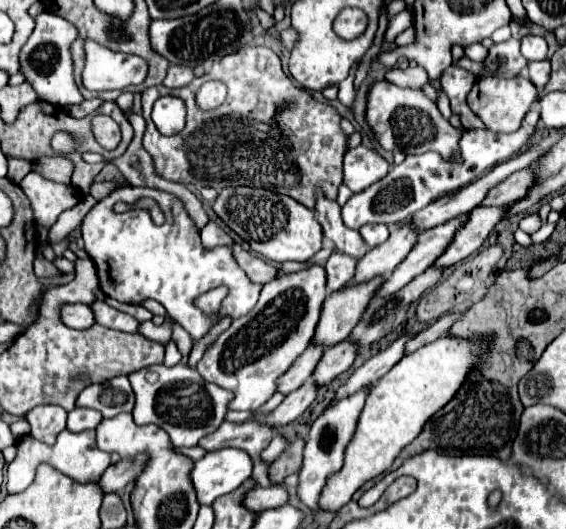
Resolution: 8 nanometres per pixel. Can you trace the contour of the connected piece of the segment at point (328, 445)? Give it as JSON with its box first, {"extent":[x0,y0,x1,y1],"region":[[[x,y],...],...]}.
{"extent":[297,391,367,511],"region":[[[359,391],[347,399],[341,399],[335,407],[325,409],[319,415],[319,419],[315,419],[315,423],[311,425],[311,431],[305,441],[305,457],[303,457],[303,467],[299,471],[297,495],[313,511],[317,511],[317,499],[319,499],[319,493],[321,493],[321,487],[323,487],[327,475],[335,473],[343,467],[343,453],[355,433],[357,419],[359,419],[361,409],[365,405],[365,397],[367,397],[367,391]]]}

